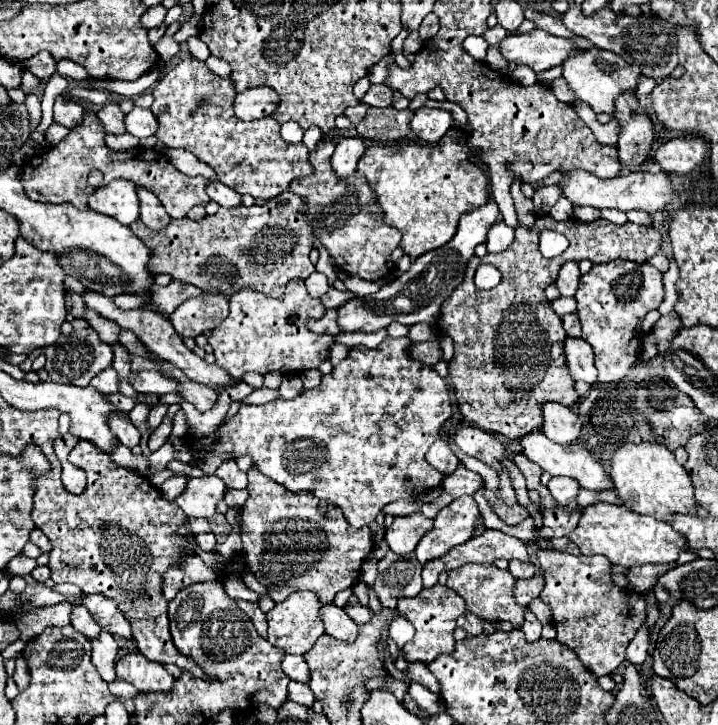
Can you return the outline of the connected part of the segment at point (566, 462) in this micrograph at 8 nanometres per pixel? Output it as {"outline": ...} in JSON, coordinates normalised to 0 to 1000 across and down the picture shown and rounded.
{"outline":[[[741,594],[735,600],[724,603],[727,611],[727,622],[735,633],[741,633],[744,639],[749,639],[760,652],[766,652],[769,658],[774,655],[788,655],[797,658],[808,666],[808,672],[813,674],[825,674],[825,677],[838,677],[838,674],[855,674],[852,663],[847,661],[841,644],[825,630],[825,625],[811,614],[811,611],[794,611],[794,614],[777,614],[769,611],[763,603],[758,603],[758,597],[752,594]]]}

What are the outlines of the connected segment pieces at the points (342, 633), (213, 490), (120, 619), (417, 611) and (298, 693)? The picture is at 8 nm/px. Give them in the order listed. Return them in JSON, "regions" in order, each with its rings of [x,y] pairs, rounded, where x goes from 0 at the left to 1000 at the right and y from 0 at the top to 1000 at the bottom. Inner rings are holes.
{"regions":[[[[465,832],[448,834],[446,837],[446,851],[454,865],[454,873],[462,876],[465,881],[490,887],[499,876],[499,862],[482,848],[479,837],[468,837]]],[[[284,652],[281,658],[262,661],[259,677],[245,688],[245,694],[262,716],[292,716],[301,708],[301,697],[312,686],[312,680],[315,669],[306,663],[306,658]]],[[[117,821],[114,834],[120,834],[120,840],[125,843],[125,848],[134,854],[134,859],[145,870],[153,870],[159,876],[184,881],[181,862],[175,857],[175,851],[170,848],[170,843],[164,840],[164,834],[162,834],[159,826],[150,826],[145,821]]],[[[604,807],[599,812],[588,812],[579,823],[563,823],[554,829],[552,840],[579,868],[577,881],[563,890],[563,909],[565,912],[588,912],[593,917],[599,912],[604,912],[604,906],[610,906],[610,901],[627,901],[627,895],[632,895],[635,854],[641,848],[646,848],[650,841],[643,823],[621,807]]],[[[404,939],[404,945],[401,945],[401,964],[409,970],[426,970],[429,975],[435,975],[435,970],[437,970],[437,961],[432,961],[429,948],[418,945],[412,939]]]]}

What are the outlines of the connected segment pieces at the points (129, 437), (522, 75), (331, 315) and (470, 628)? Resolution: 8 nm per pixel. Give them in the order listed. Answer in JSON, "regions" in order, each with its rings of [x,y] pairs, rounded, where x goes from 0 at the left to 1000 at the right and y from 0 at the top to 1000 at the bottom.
{"regions":[[[[156,570],[156,572],[150,575],[150,586],[153,586],[156,597],[164,603],[164,608],[170,608],[170,614],[175,614],[175,617],[192,614],[195,597],[192,597],[192,592],[184,586],[181,578],[175,578],[175,575],[167,572],[167,570]]],[[[721,90],[713,99],[713,109],[730,119],[740,119],[748,113],[748,102],[731,90]]],[[[468,426],[454,429],[451,437],[446,437],[446,440],[429,440],[426,451],[437,459],[460,459],[460,462],[474,459],[474,454],[468,448]]],[[[652,846],[652,848],[649,848],[646,868],[649,868],[649,873],[652,873],[652,876],[671,873],[671,854],[669,854],[669,851],[663,851],[663,848],[657,848],[657,846]]]]}

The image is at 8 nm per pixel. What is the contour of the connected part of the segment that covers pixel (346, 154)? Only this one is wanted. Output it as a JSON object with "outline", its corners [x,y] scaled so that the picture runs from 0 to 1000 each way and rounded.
{"outline":[[[485,189],[476,192],[468,200],[468,208],[462,214],[462,233],[474,247],[482,247],[487,241],[493,241],[496,236],[496,225],[504,217],[504,211],[510,208],[510,197],[504,194],[504,189]]]}

